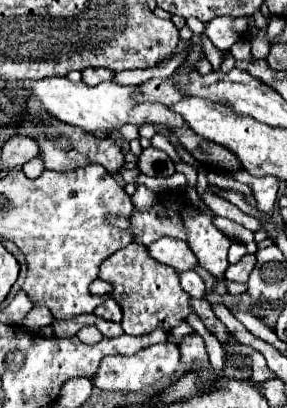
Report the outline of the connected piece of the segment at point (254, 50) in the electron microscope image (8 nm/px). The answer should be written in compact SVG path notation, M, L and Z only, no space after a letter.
M267 27L258 30L257 37L251 42L251 53L254 59L266 59L271 45L267 42Z

